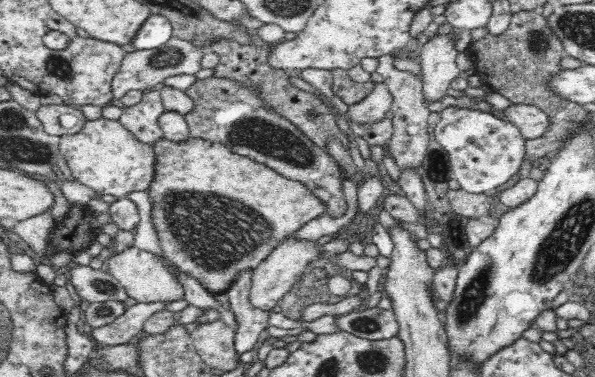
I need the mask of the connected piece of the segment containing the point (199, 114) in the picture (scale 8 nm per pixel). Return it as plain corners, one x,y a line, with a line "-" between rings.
212,76
197,79
185,93
195,104
194,110
184,117
192,137
222,143
236,154
305,184
327,206
325,213
332,217
341,217
346,212
346,199
342,193
344,176
334,157
314,144
284,116
264,105
254,87
244,87
236,80

